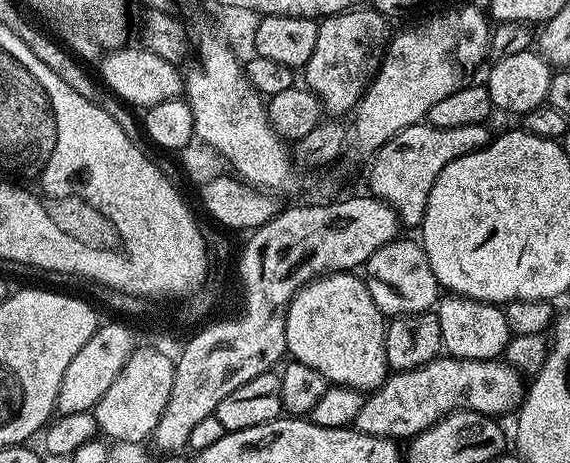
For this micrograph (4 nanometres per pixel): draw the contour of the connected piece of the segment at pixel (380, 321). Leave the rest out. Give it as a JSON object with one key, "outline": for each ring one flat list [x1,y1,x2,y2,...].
{"outline":[[354,272,329,273,302,285,293,295,285,319,287,353,321,371,332,385,370,391,389,376,385,359,385,314,373,303,367,282]]}

